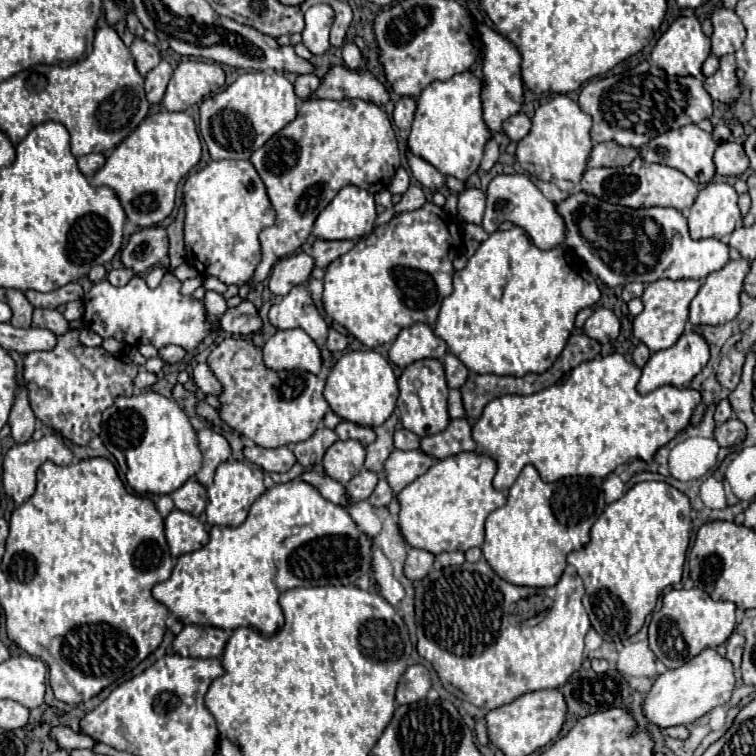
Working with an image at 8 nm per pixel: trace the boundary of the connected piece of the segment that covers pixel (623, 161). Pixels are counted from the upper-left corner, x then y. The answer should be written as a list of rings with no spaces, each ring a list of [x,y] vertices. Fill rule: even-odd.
[[[602,142],[602,144],[594,144],[588,156],[588,168],[628,166],[636,156],[638,156],[638,150],[634,148],[622,148],[622,146],[616,146],[616,142]]]

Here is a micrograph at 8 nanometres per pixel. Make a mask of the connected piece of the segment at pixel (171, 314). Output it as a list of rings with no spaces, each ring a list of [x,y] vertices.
[[[170,270],[164,274],[158,288],[148,288],[142,276],[132,276],[132,280],[120,288],[112,286],[108,280],[100,280],[86,294],[86,326],[102,338],[116,338],[128,346],[152,344],[156,348],[164,348],[176,344],[184,350],[192,350],[202,344],[208,334],[216,332],[220,324],[210,322],[206,318],[204,302],[184,296],[180,286],[182,282]]]

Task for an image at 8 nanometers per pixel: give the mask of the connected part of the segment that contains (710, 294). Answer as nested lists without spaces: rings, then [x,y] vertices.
[[[730,260],[724,268],[708,274],[696,298],[690,302],[688,320],[694,326],[700,324],[726,324],[740,312],[740,292],[750,266],[740,260]]]

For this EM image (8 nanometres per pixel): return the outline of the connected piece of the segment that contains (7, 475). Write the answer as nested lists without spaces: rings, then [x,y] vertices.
[[[46,434],[42,436],[42,440],[34,442],[34,440],[28,440],[24,444],[16,444],[12,446],[3,457],[2,461],[2,479],[1,485],[6,496],[12,498],[16,504],[22,504],[26,502],[32,494],[34,494],[34,482],[36,482],[36,470],[40,464],[44,464],[46,460],[54,462],[54,464],[60,464],[60,466],[66,466],[72,462],[72,452],[66,448],[66,444],[62,440],[58,440],[54,434]]]

